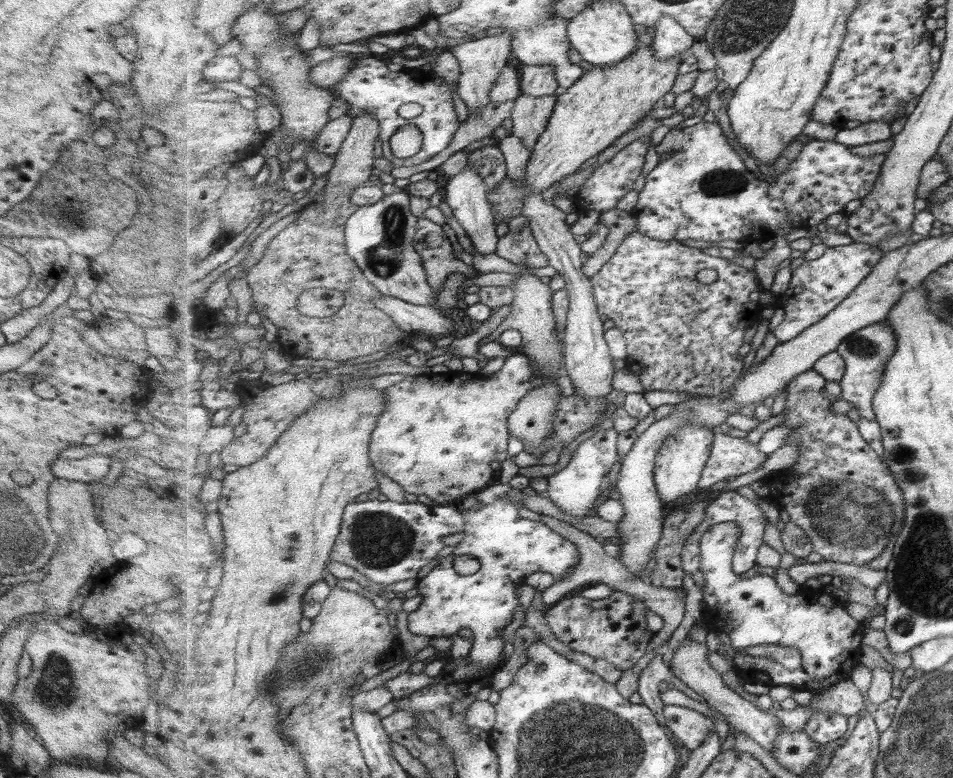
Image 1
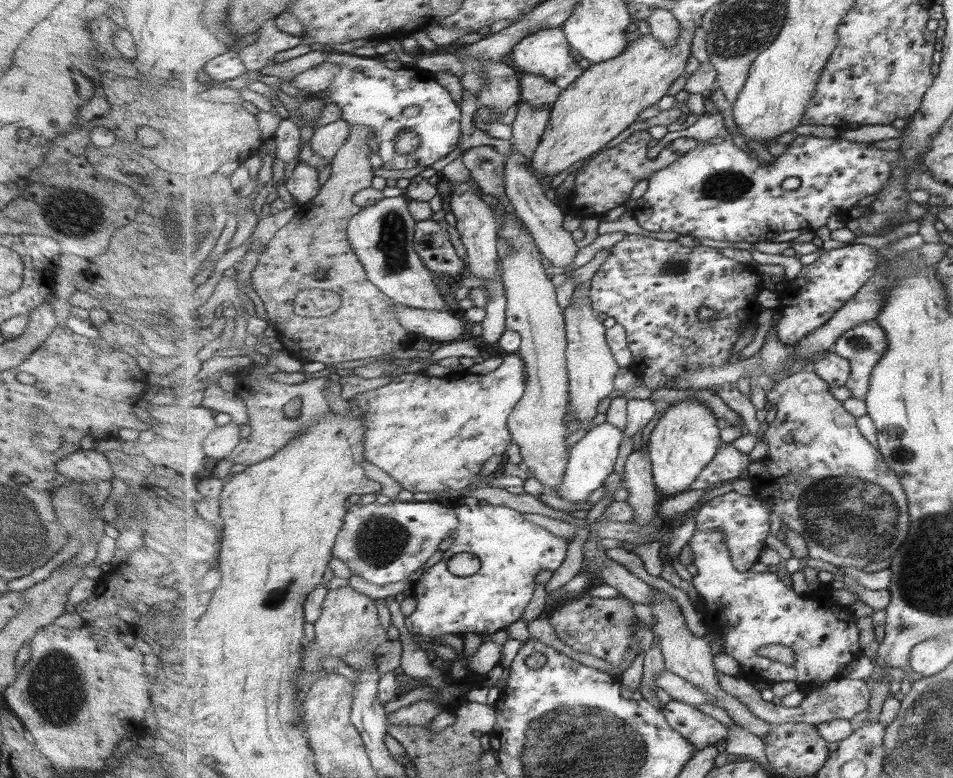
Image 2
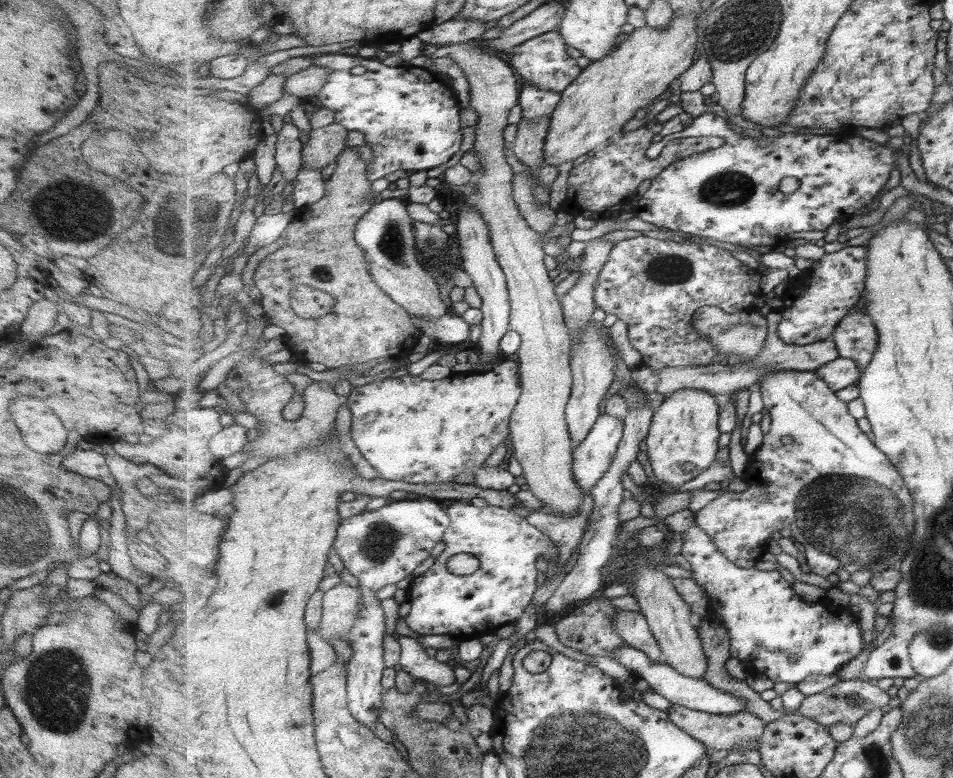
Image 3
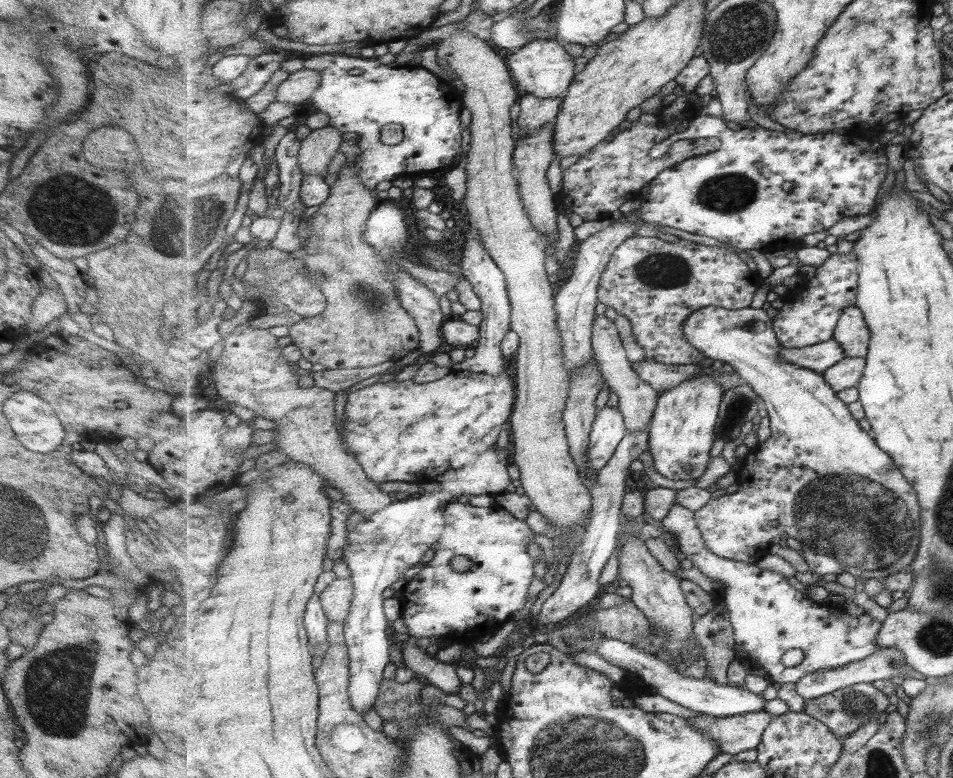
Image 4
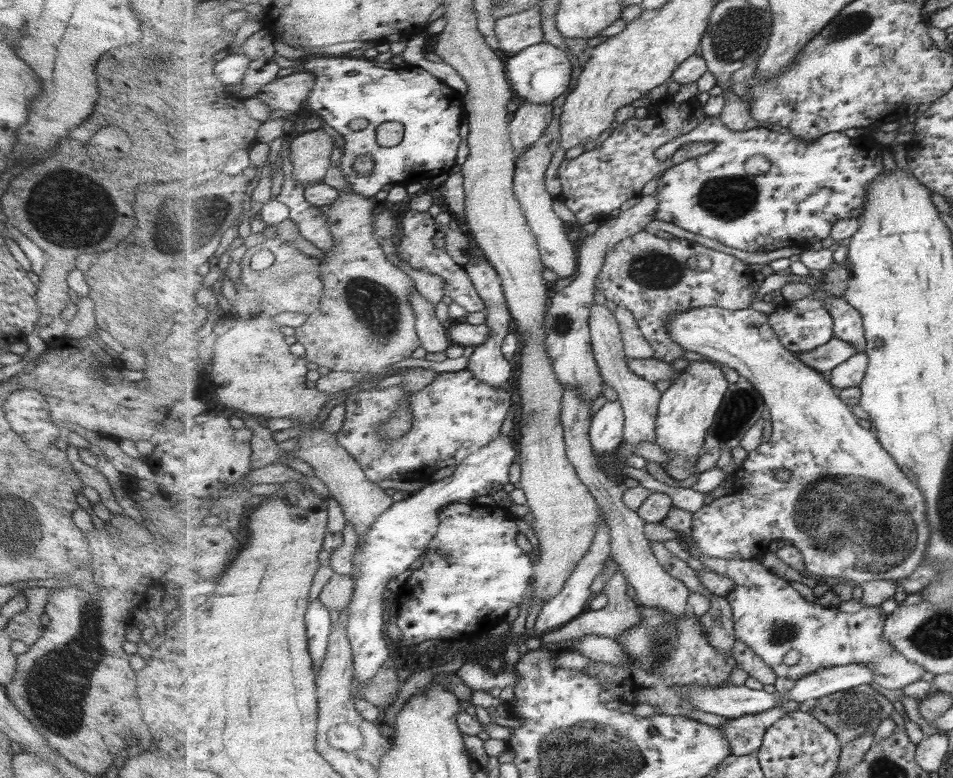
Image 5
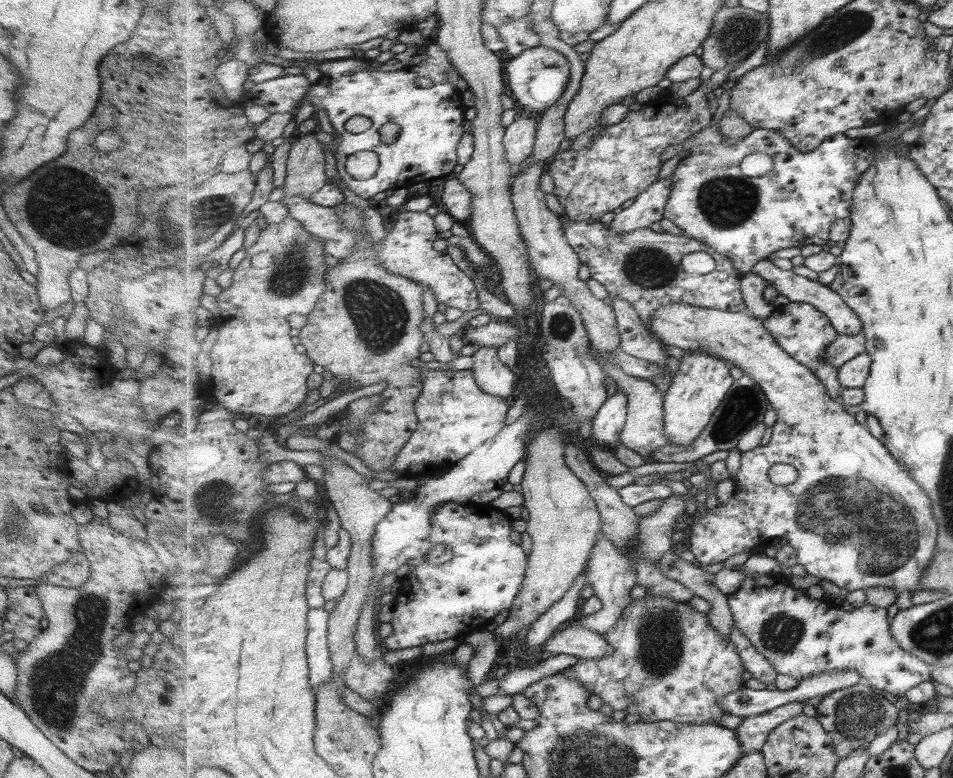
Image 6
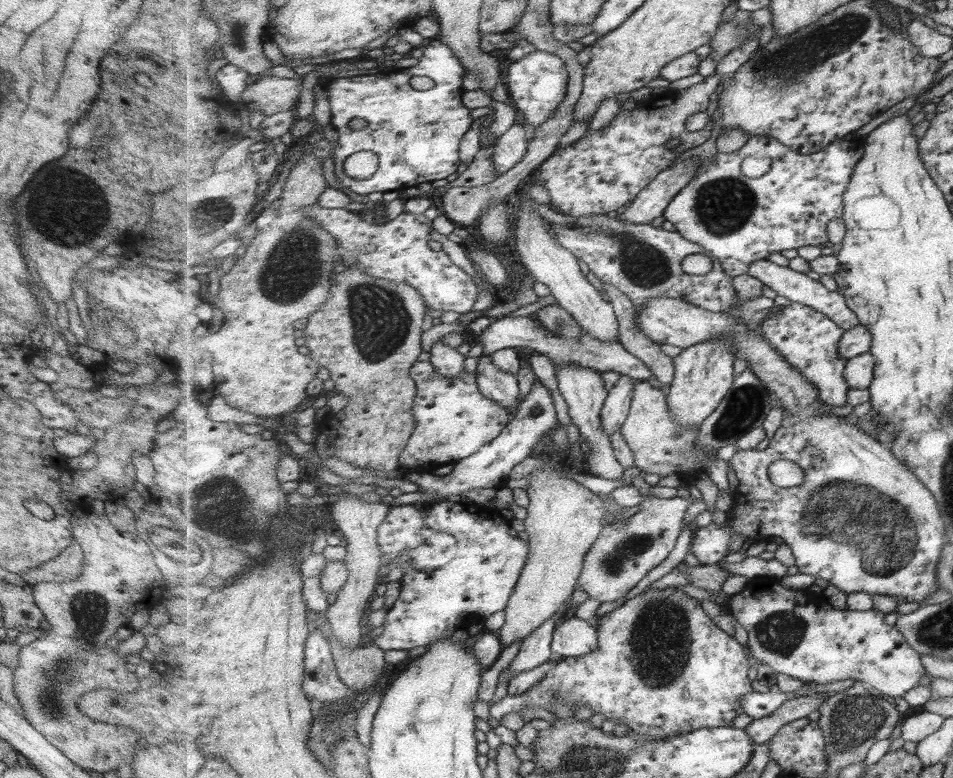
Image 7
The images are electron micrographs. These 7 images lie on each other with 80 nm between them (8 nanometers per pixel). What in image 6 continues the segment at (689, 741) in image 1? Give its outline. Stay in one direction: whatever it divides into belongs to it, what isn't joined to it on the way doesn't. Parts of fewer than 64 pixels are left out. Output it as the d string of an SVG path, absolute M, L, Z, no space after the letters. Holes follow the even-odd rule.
M801 701L784 704L765 714L743 718L734 731L743 747L744 754L748 755L762 750L770 734L777 727L780 727L784 722L791 720L798 714L803 714Z

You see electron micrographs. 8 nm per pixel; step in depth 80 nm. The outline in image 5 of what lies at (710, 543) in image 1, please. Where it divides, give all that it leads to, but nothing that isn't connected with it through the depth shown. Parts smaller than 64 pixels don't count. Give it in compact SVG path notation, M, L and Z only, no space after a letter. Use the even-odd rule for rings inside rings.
M674 505L662 524L672 531L683 533L691 557L699 559L711 572L728 576L734 582L733 590L726 597L733 608L736 638L749 644L775 669L777 677L797 682L824 668L863 663L876 672L873 683L891 690L903 690L909 684L921 680L925 674L926 668L903 656L885 637L888 614L883 613L881 607L864 605L856 613L841 612L839 607L809 602L788 580L777 576L755 559L729 560L703 554L691 536L694 513L677 505ZM793 649L799 651L802 657L795 665L785 665L783 658Z

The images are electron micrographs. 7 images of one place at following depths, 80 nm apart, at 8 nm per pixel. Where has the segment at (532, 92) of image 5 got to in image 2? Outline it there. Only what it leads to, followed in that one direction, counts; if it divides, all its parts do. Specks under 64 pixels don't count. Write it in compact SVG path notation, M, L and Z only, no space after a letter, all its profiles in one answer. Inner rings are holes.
M563 27L541 29L539 32L527 35L512 49L514 67L521 74L530 72L546 76L549 80L555 81L555 84L558 84L565 91L586 71L585 68L579 66L578 62L573 60L573 56L570 54L571 48L572 46L569 44Z

